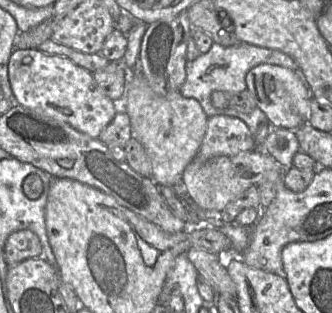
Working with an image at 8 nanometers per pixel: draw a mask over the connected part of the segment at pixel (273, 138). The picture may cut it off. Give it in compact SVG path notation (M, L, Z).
M273 127L267 135L263 150L269 153L284 169L293 167L293 157L300 150L295 130Z

